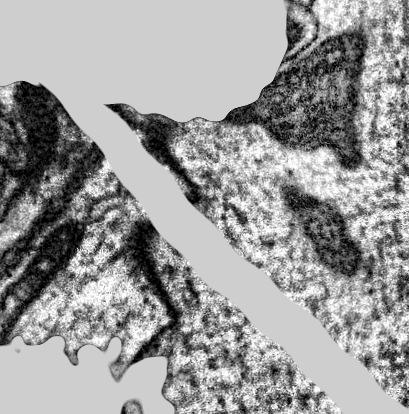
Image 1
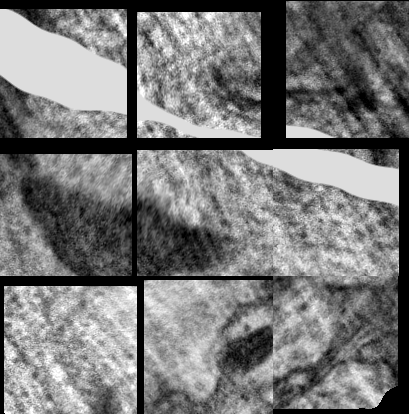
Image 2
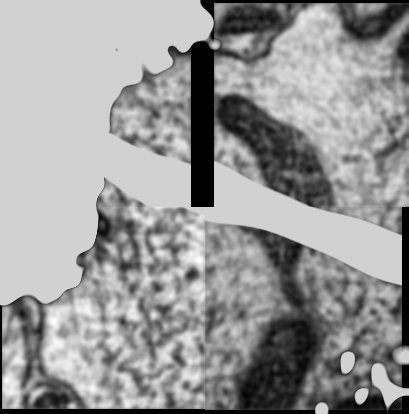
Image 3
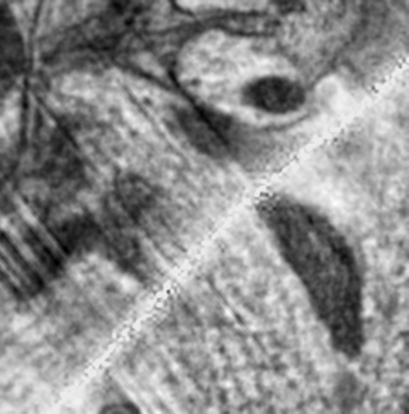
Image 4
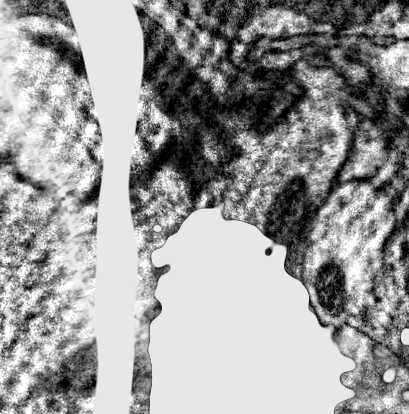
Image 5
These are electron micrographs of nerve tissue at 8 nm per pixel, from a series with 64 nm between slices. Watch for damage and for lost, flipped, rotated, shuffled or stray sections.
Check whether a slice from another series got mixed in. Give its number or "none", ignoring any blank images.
none

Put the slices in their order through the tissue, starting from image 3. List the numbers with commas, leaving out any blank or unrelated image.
3, 2, 4, 5, 1

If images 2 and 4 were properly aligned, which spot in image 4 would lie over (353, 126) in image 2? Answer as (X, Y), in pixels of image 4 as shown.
(99, 209)

